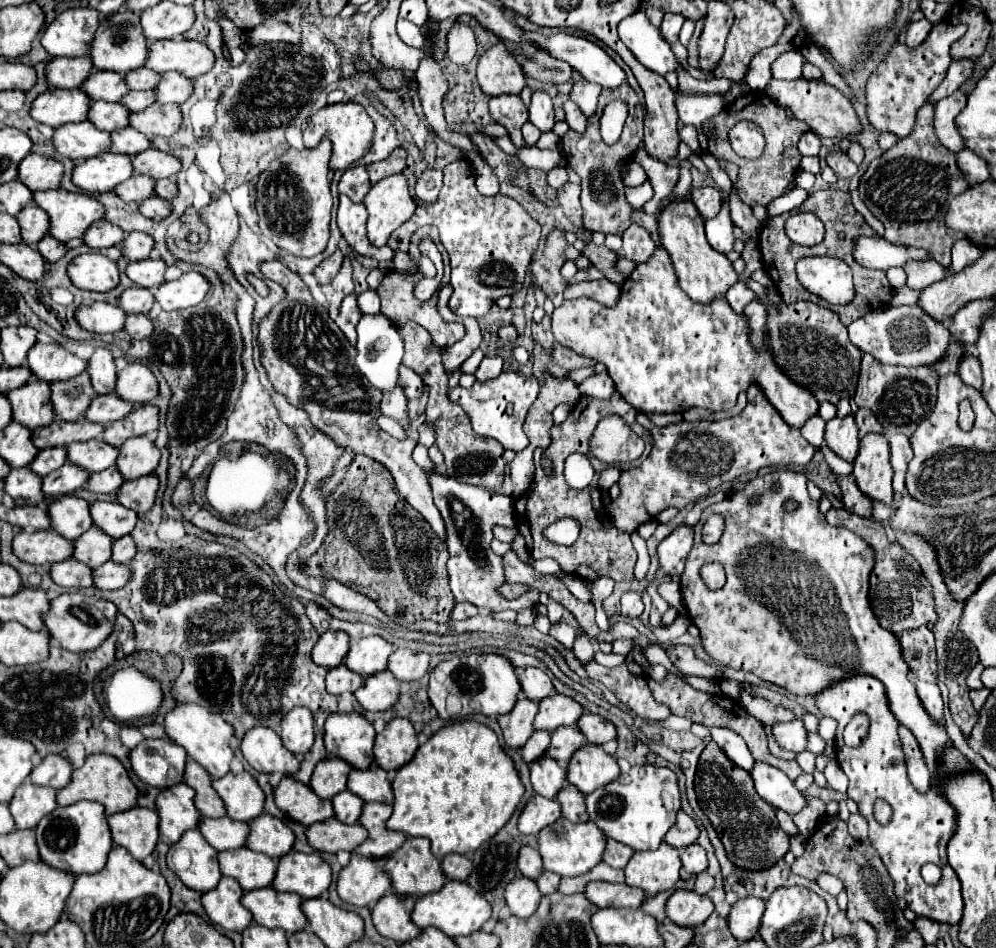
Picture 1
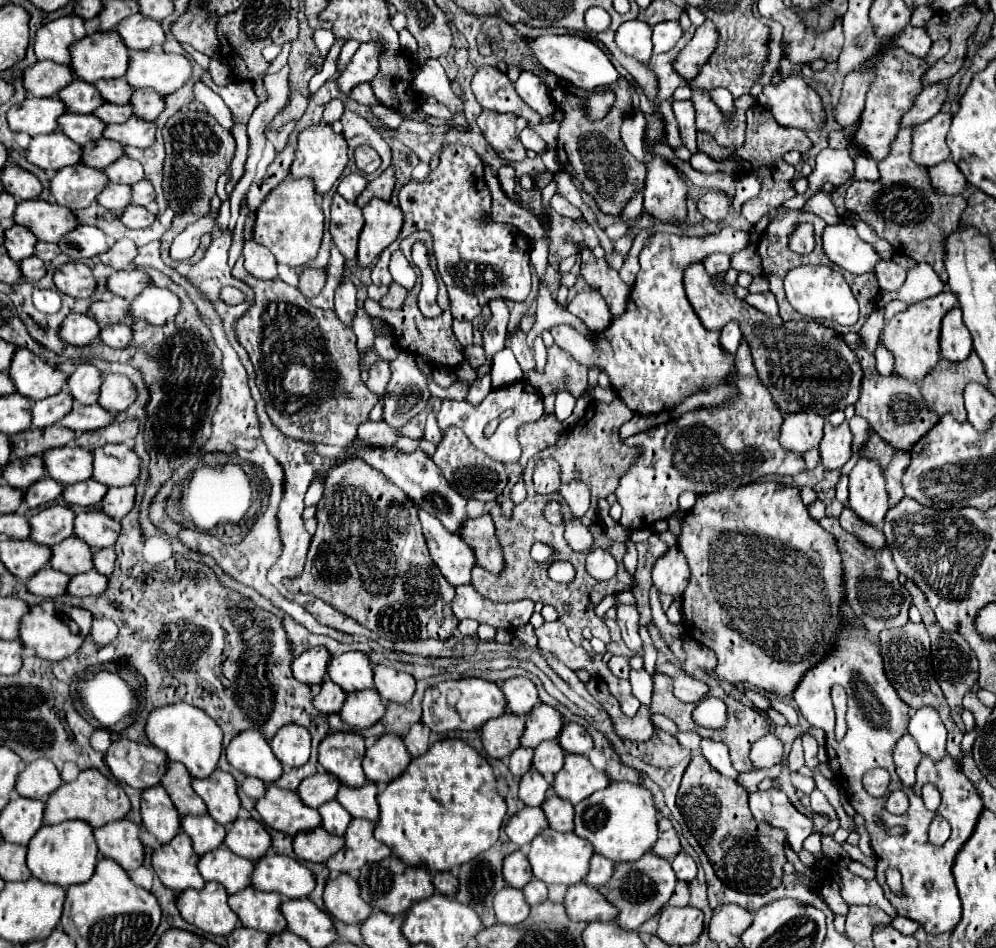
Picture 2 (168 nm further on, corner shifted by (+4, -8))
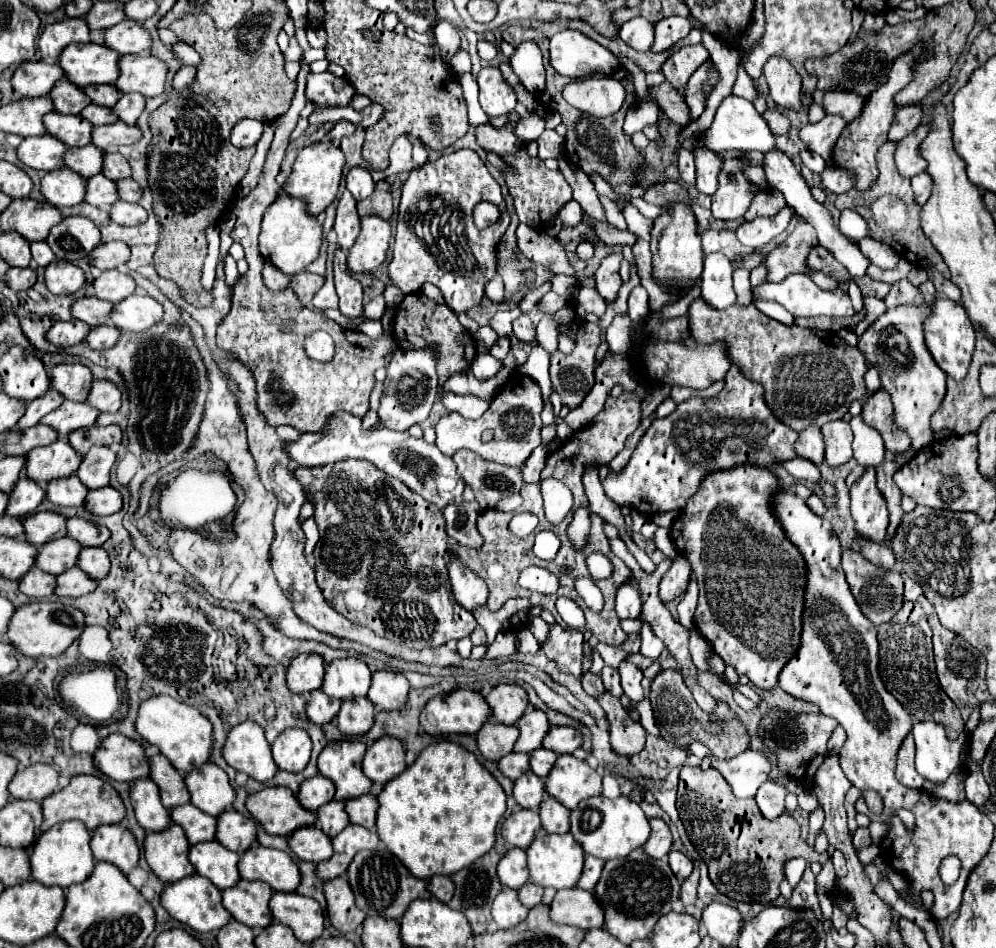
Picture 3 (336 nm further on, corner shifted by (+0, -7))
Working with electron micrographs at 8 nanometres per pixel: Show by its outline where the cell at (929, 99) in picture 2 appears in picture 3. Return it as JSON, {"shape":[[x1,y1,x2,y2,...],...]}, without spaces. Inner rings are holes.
{"shape":[[904,106,896,110,896,116,892,120,890,132,888,132,888,140,890,142,898,142,904,136,908,136,910,132,914,132,914,128,920,124,922,118,922,108,920,106]]}

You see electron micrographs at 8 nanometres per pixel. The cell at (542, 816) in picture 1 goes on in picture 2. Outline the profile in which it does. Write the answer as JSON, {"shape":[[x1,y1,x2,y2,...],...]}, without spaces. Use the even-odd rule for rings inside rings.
{"shape":[[522,807,510,817,506,825,506,835,510,837,512,843,522,847,530,843,532,837,536,837,536,833,544,831,546,827,548,827,548,819,540,807]]}

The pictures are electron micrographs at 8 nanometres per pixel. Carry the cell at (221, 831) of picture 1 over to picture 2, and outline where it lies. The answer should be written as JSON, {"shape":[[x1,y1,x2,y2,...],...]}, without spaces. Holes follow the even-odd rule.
{"shape":[[208,815,182,817,182,831,190,835,192,847,198,855,206,855,206,853,222,847,224,837,226,837,226,827,212,821,212,817,208,817]]}

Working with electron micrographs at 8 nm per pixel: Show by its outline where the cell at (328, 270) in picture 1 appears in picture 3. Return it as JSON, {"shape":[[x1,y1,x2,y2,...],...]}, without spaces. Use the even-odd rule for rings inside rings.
{"shape":[[300,272,290,280,290,288,296,292,302,306,310,306,312,296,322,288,322,284,324,284,324,278,310,272]]}

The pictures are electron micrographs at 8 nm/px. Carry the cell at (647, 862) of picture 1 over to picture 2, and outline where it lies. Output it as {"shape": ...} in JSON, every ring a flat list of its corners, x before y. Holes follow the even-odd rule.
{"shape":[[646,853,640,861,632,861,624,865,616,863,616,873,608,881,608,885,598,887,598,891,620,909,616,923,622,929,634,931,668,903,670,895,674,893,674,885,676,885,676,875,672,865,654,853]]}

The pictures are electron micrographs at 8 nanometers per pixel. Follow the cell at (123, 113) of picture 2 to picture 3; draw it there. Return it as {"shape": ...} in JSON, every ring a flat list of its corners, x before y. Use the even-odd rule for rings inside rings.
{"shape":[[96,104,86,106,84,112,80,112,80,116,86,118,92,126,102,126,102,124,112,124,112,122,116,122,116,116,112,116,112,110,110,110,110,108,96,106]]}

